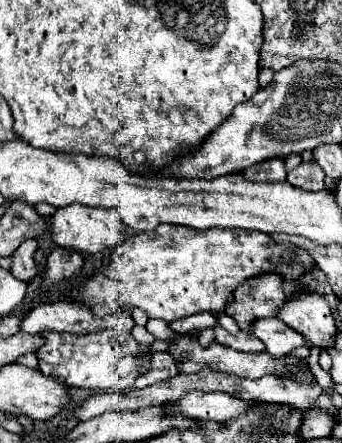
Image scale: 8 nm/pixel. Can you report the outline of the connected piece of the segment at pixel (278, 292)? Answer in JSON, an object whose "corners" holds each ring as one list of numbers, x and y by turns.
{"corners":[[261,273,257,277,247,279,245,283,241,283,235,291,233,291,233,301,225,307,225,315,233,317,239,325,241,331,249,331,251,321,255,321,257,317,275,317,277,309,285,303,285,293,283,293,283,277,279,277,277,273]]}

